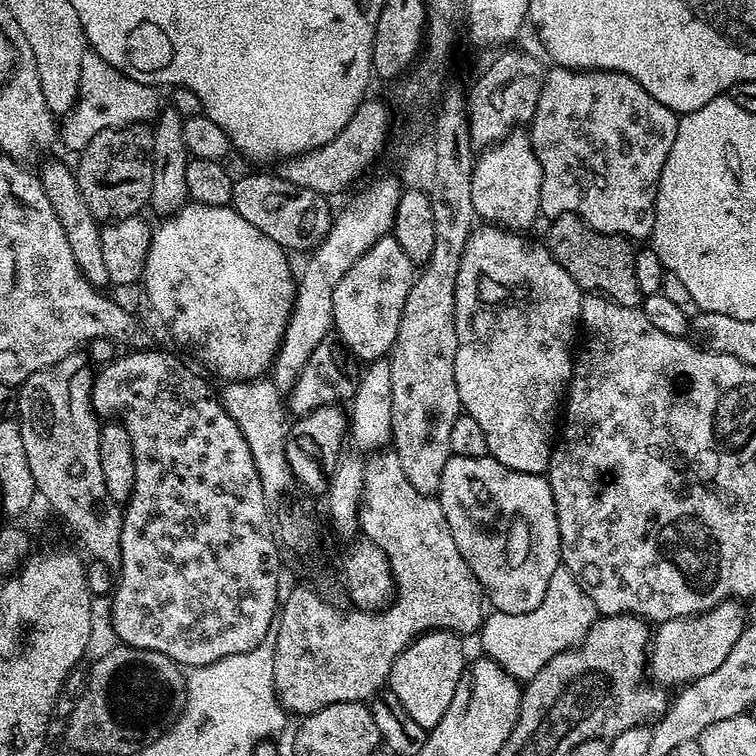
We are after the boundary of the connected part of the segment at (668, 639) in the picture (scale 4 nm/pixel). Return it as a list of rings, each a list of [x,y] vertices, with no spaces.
[[[729,598],[697,616],[659,621],[655,625],[646,657],[647,675],[653,681],[668,686],[683,686],[698,678],[706,678],[706,674],[718,670],[718,666],[726,662],[726,654],[734,650],[734,642],[738,642],[746,627],[744,608],[740,604],[743,603],[739,599]]]

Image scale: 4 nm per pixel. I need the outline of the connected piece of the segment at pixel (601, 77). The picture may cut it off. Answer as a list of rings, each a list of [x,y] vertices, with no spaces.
[[[549,67],[530,125],[532,149],[542,166],[541,213],[548,218],[575,213],[596,232],[607,235],[651,237],[656,221],[656,184],[677,134],[677,113],[642,90],[634,78],[621,72]]]

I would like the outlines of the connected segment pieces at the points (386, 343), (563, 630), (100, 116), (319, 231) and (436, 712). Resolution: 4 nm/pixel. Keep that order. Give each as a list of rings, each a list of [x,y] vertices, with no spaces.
[[[389,234],[374,242],[374,246],[346,270],[346,278],[342,278],[334,290],[332,322],[335,335],[340,335],[339,343],[363,362],[385,359],[396,340],[402,306],[406,306],[406,294],[410,294],[413,279],[414,266],[395,238]]]
[[[562,566],[554,570],[550,586],[546,586],[546,598],[542,598],[542,603],[534,606],[534,610],[507,617],[504,623],[508,624],[485,622],[478,629],[478,637],[487,659],[498,662],[498,666],[502,666],[502,670],[517,682],[527,682],[542,670],[542,666],[546,666],[554,654],[575,648],[597,618],[596,603],[584,593],[570,570]]]
[[[85,50],[78,86],[80,96],[71,112],[63,117],[62,127],[58,132],[59,143],[64,143],[72,154],[79,154],[86,150],[90,138],[94,138],[94,134],[102,134],[102,130],[155,121],[162,111],[160,92],[159,87],[138,82],[122,70],[110,66],[110,62],[106,62],[106,58],[102,58],[97,52]]]
[[[252,172],[249,176],[237,175],[232,181],[231,207],[242,214],[246,222],[258,226],[262,234],[274,238],[274,242],[293,253],[307,253],[320,247],[326,239],[334,219],[334,211],[328,204],[331,204],[329,197],[294,186],[273,173],[271,176],[268,172]]]
[[[426,632],[398,654],[390,670],[387,687],[398,694],[402,706],[410,713],[410,718],[418,722],[418,726],[429,730],[438,726],[442,722],[442,714],[446,714],[450,706],[450,698],[454,698],[454,690],[458,690],[458,682],[466,667],[460,640],[455,632]]]

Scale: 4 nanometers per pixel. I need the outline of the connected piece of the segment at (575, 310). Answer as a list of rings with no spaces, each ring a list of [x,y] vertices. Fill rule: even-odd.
[[[487,222],[473,227],[468,236],[466,250],[462,250],[462,262],[458,262],[458,278],[454,290],[454,326],[458,334],[458,354],[454,354],[454,382],[458,382],[458,398],[460,399],[461,409],[467,416],[474,418],[474,422],[478,422],[478,426],[482,426],[482,430],[486,434],[486,446],[490,455],[510,470],[539,476],[548,471],[548,463],[554,447],[554,437],[558,432],[557,408],[565,399],[568,381],[572,378],[572,365],[574,363],[572,343],[575,340],[577,343],[578,340],[582,289],[570,274],[566,274],[566,270],[562,270],[562,266],[558,266],[558,262],[551,256],[547,246],[532,238],[527,240],[524,236],[527,235],[517,234],[515,231],[506,228],[498,228]]]

